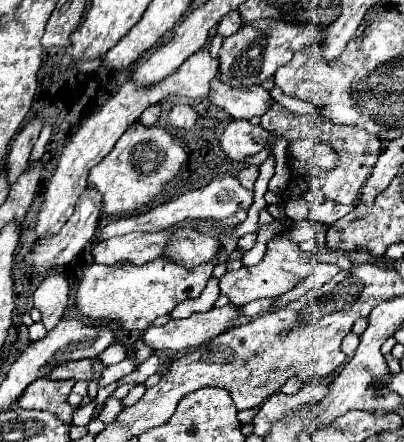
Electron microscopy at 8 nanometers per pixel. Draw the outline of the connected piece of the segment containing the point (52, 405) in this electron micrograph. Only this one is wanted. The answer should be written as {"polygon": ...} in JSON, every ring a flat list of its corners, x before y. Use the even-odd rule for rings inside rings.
{"polygon":[[39,378,31,382,29,388,25,388,23,396,19,396,17,404,21,408,31,408,31,410,49,410,57,414,59,420,71,422,73,412,77,406,71,406,67,402,67,396,71,394,75,380,49,380,49,378],[69,386,69,388,67,388]]}

